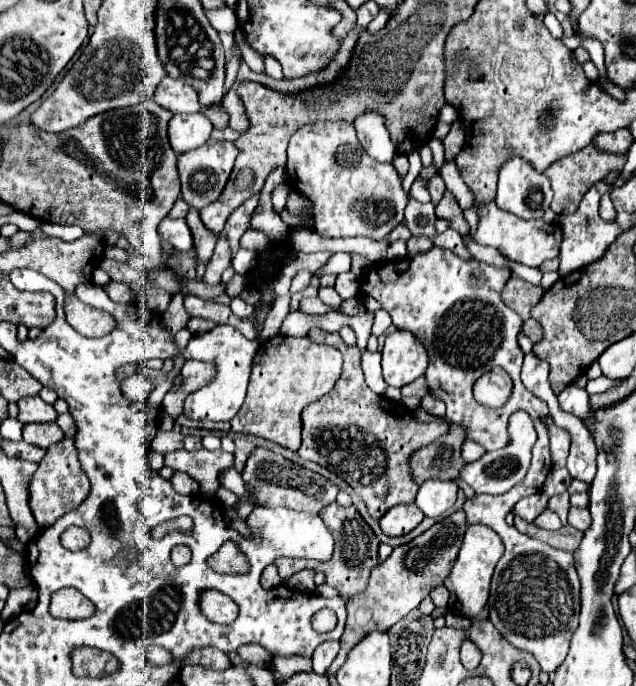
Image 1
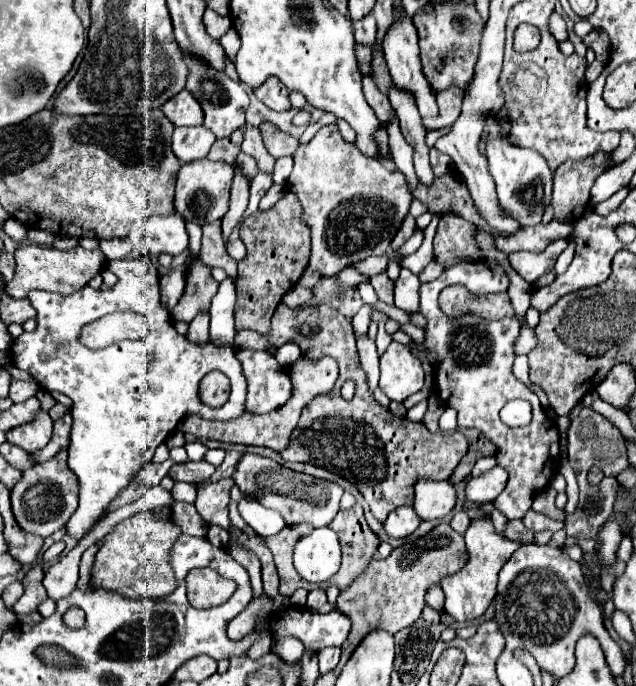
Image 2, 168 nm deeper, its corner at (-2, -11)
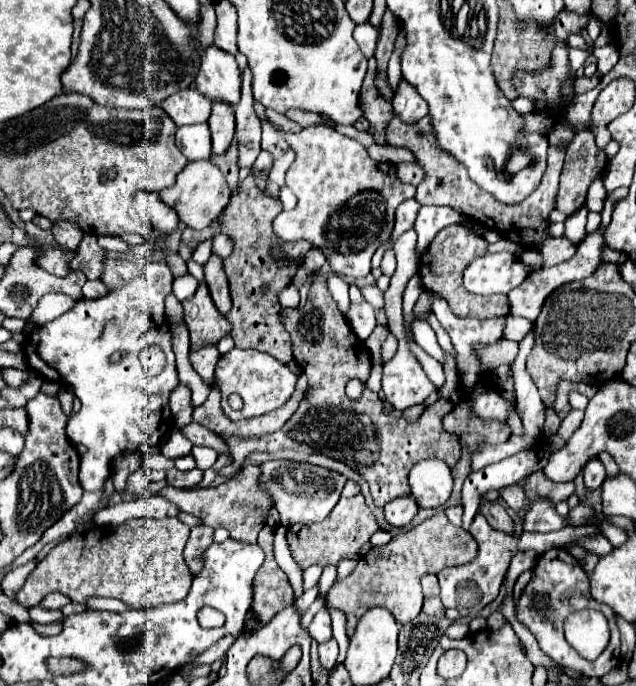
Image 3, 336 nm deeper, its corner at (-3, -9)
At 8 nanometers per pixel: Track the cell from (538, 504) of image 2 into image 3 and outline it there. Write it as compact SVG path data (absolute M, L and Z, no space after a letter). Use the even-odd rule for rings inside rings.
M519 486L499 488L499 496L501 496L501 500L503 500L509 508L513 508L513 510L521 508L521 506L527 502L527 500L525 500L525 496L523 496L523 490L521 490Z

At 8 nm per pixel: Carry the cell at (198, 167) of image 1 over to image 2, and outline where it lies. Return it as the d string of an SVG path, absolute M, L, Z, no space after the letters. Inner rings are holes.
M208 158L188 162L178 172L176 182L176 212L184 216L184 220L206 224L220 220L228 212L228 200L230 200L230 186L234 178L234 166L228 162L212 162Z

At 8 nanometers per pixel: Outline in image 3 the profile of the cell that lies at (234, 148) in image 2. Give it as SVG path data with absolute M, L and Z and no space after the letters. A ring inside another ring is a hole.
M233 142L229 150L221 156L215 156L213 162L219 166L219 170L225 174L229 188L231 188L231 200L225 206L225 210L217 216L217 222L221 226L221 234L229 236L233 240L233 252L231 256L223 258L233 308L227 314L227 320L233 326L233 340L237 348L253 348L259 352L271 354L275 360L287 364L293 360L291 354L291 338L281 322L281 306L277 302L277 292L283 290L287 284L291 284L297 266L295 264L283 264L275 262L269 252L271 248L283 250L289 258L301 258L311 248L311 242L297 240L297 242L283 242L273 234L273 218L283 210L281 200L265 196L263 190L255 186L253 180L239 182L239 164L237 164L237 144Z

